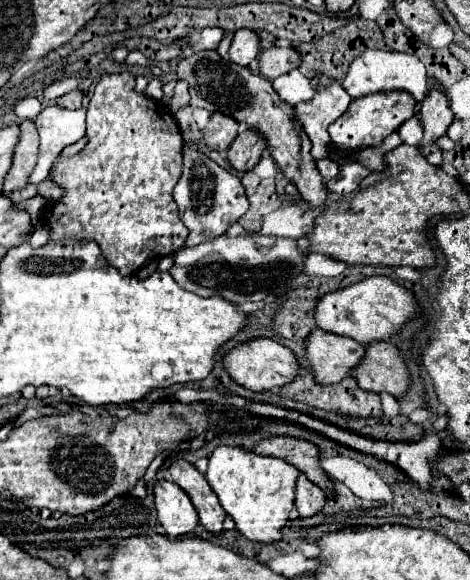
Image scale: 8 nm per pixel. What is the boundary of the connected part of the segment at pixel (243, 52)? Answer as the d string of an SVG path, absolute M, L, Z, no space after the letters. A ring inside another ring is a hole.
M238 30L232 38L232 46L230 46L230 52L228 52L230 60L234 64L248 66L258 54L260 54L260 40L258 40L256 32Z

